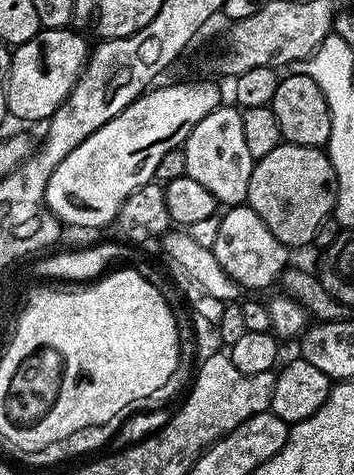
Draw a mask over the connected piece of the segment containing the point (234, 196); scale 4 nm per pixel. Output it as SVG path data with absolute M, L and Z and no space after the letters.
M218 106L191 130L183 145L187 158L186 176L195 178L216 198L218 205L236 206L249 199L251 170L255 163L251 150L247 150L247 137L243 135L243 118L236 107Z

